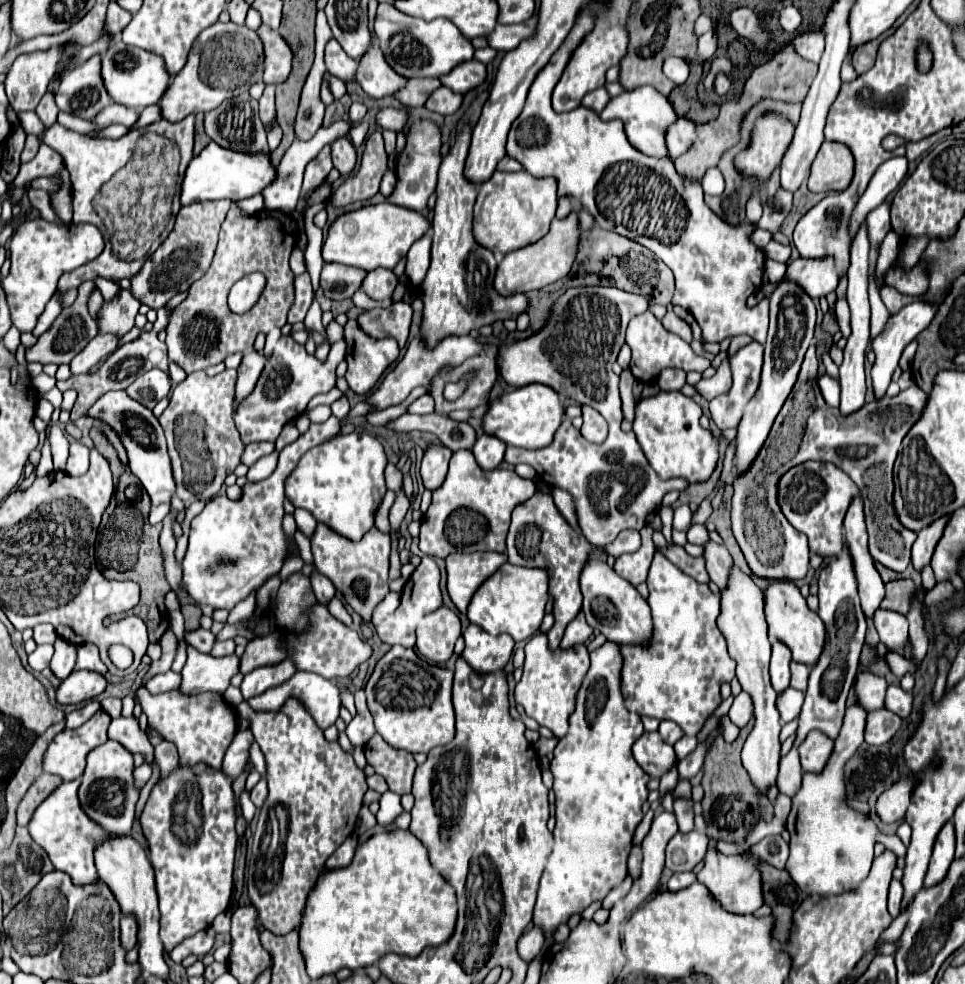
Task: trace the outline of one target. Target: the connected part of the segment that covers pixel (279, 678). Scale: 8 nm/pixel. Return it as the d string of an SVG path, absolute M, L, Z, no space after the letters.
M284 660L284 662L274 664L274 666L260 666L246 676L239 672L232 678L232 686L240 686L244 700L248 700L252 696L262 694L264 690L268 690L272 686L278 686L278 684L286 682L296 670L298 668L296 668L294 660Z

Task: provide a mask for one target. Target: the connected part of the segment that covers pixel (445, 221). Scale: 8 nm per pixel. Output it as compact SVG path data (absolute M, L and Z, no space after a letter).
M468 124L456 136L454 146L448 156L444 156L438 170L436 186L436 206L432 218L432 256L426 280L418 288L418 296L424 300L424 320L422 320L422 338L428 346L434 346L440 338L446 336L464 336L476 332L480 326L492 324L496 320L518 318L528 310L526 294L514 294L502 298L494 292L492 280L496 270L496 258L490 250L478 246L470 234L472 208L476 198L474 182L464 178L464 162L468 156L472 128Z

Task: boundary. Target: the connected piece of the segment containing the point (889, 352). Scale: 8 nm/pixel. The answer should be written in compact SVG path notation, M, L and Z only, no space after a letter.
M916 300L916 302L908 304L908 306L904 306L898 314L892 314L888 318L884 330L874 338L872 348L874 348L874 354L876 354L876 362L872 366L872 384L874 384L876 398L882 398L886 394L886 388L888 388L888 384L892 380L892 372L896 370L900 354L906 348L906 344L912 342L916 338L916 334L920 334L922 330L928 328L928 324L932 322L932 318L936 316L936 312L938 312L938 304L926 302L926 300Z

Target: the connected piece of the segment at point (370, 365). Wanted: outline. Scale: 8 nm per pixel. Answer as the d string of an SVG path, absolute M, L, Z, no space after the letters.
M348 320L348 324L344 326L344 338L348 344L348 370L344 378L350 390L364 396L376 386L384 370L392 362L396 362L400 354L398 342L394 342L392 338L370 338L354 320Z

